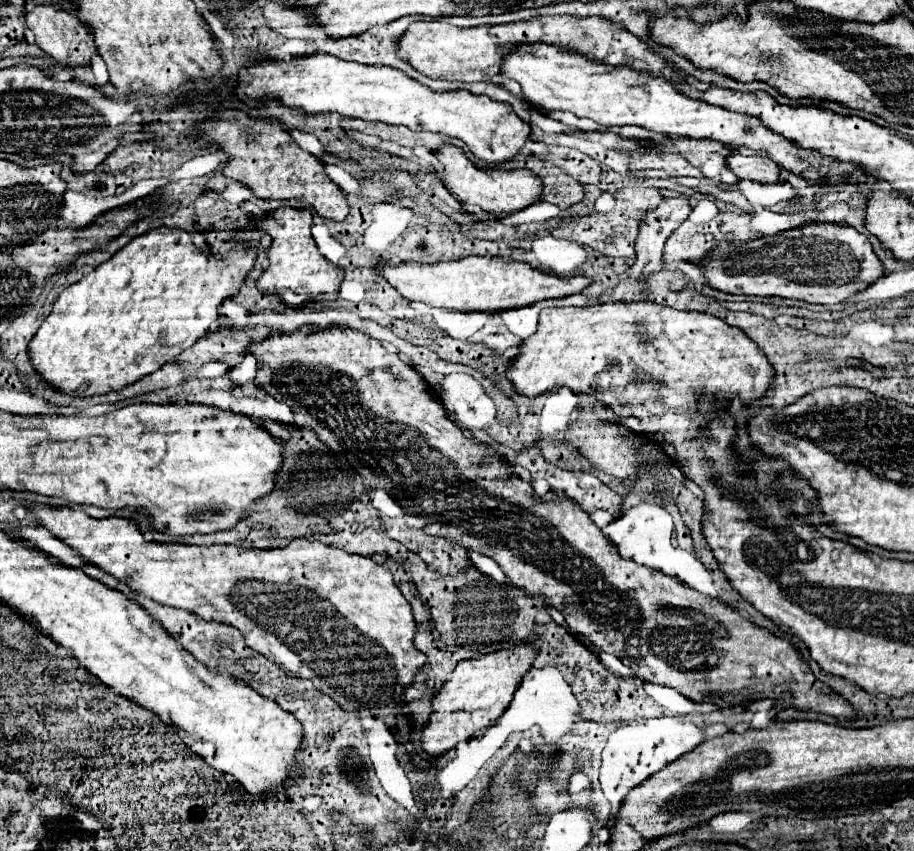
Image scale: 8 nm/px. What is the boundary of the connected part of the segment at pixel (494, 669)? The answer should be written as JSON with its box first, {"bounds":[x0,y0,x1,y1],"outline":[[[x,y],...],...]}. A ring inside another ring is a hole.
{"bounds":[421,644,537,756],"outline":[[[519,644],[509,650],[491,652],[479,660],[461,660],[447,684],[431,698],[431,716],[421,732],[423,750],[429,756],[441,756],[463,740],[477,738],[481,730],[495,724],[495,720],[507,710],[521,678],[533,666],[537,648],[533,644]]]}

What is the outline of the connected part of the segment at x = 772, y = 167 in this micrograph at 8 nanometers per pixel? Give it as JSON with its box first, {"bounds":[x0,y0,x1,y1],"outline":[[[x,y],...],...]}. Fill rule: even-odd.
{"bounds":[727,152,779,184],"outline":[[[731,152],[727,158],[727,168],[737,178],[747,178],[753,182],[763,184],[777,184],[779,182],[779,166],[771,162],[767,156],[757,156],[753,152]]]}

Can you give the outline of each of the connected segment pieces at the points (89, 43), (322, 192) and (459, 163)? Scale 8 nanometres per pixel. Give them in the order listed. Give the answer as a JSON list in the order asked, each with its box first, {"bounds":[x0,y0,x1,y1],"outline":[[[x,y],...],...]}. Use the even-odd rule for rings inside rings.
[{"bounds":[25,6,97,66],"outline":[[[35,6],[35,10],[25,16],[25,22],[31,28],[31,32],[35,34],[37,46],[57,62],[63,62],[69,66],[87,66],[91,62],[91,58],[97,54],[97,48],[93,44],[93,38],[89,34],[87,26],[83,26],[77,20],[77,16],[73,16],[69,12],[55,10],[53,6]]]},{"bounds":[199,110,349,222],"outline":[[[225,110],[217,118],[201,124],[199,134],[209,142],[219,142],[221,150],[231,154],[229,164],[223,168],[223,176],[247,184],[257,198],[267,200],[301,200],[311,204],[321,218],[335,222],[345,220],[349,204],[341,188],[327,176],[323,164],[309,152],[301,150],[289,132],[285,132],[277,120],[253,120],[243,112]]]},{"bounds":[435,144,541,214],"outline":[[[441,144],[435,150],[435,156],[443,166],[447,190],[455,194],[461,204],[473,204],[491,214],[513,214],[541,200],[541,180],[529,170],[481,170],[465,156],[461,148],[453,144]]]}]

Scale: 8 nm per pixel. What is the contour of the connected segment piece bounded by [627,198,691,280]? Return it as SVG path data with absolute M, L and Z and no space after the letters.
M665 198L659 206L647 210L639 222L639 236L635 240L635 264L627 270L629 278L643 280L653 270L661 270L661 256L667 238L687 220L691 206L687 200Z

